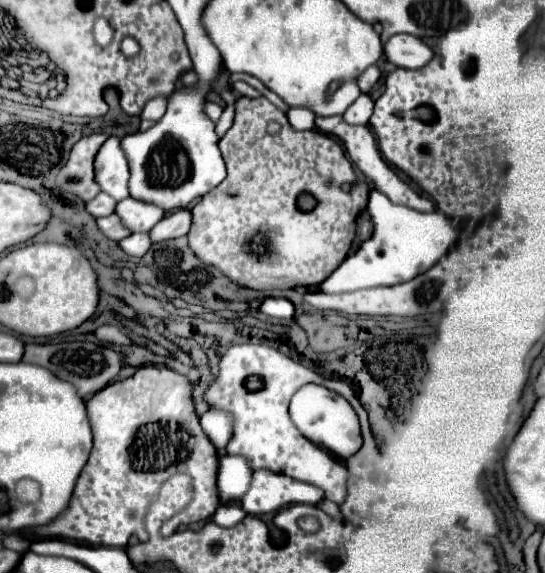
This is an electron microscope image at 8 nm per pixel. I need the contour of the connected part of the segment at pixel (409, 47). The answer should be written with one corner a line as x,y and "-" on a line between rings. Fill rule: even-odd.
411,34
391,36
385,42
383,52
389,62
397,64
399,68
409,68
409,70
423,68
433,58
433,50
423,40

